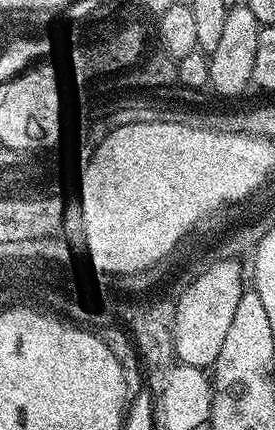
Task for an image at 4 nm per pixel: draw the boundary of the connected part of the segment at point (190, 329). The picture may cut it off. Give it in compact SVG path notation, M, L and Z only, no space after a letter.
M233 259L230 264L220 264L204 280L181 294L173 321L173 341L180 363L205 370L216 362L227 339L227 330L231 330L239 298L246 291L247 284L241 281L240 263Z

